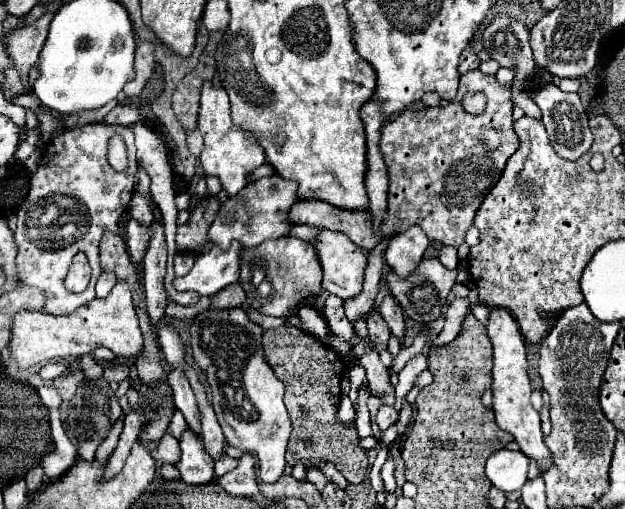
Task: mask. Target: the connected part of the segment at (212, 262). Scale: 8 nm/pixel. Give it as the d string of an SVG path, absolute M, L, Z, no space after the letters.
M232 241L228 251L214 245L210 251L202 253L192 271L186 277L174 279L178 291L196 291L200 295L214 295L230 283L236 283L242 267L242 243Z

